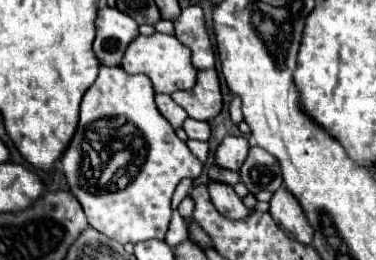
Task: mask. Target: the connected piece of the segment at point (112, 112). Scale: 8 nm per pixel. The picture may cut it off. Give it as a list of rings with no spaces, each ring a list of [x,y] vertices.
[[[100,66],[96,82],[86,90],[80,104],[80,122],[76,134],[62,156],[62,168],[70,192],[78,198],[90,226],[104,236],[126,244],[150,238],[164,240],[170,222],[170,200],[182,178],[198,178],[204,164],[174,134],[174,128],[158,114],[154,106],[154,88],[146,76],[130,76],[120,66]]]

